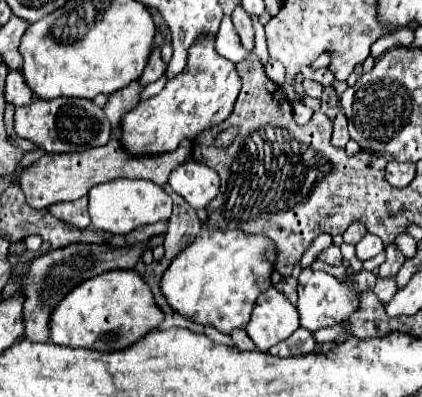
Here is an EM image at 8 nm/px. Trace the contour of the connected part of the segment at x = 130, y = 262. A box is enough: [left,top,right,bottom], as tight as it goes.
[23,245,145,341]

